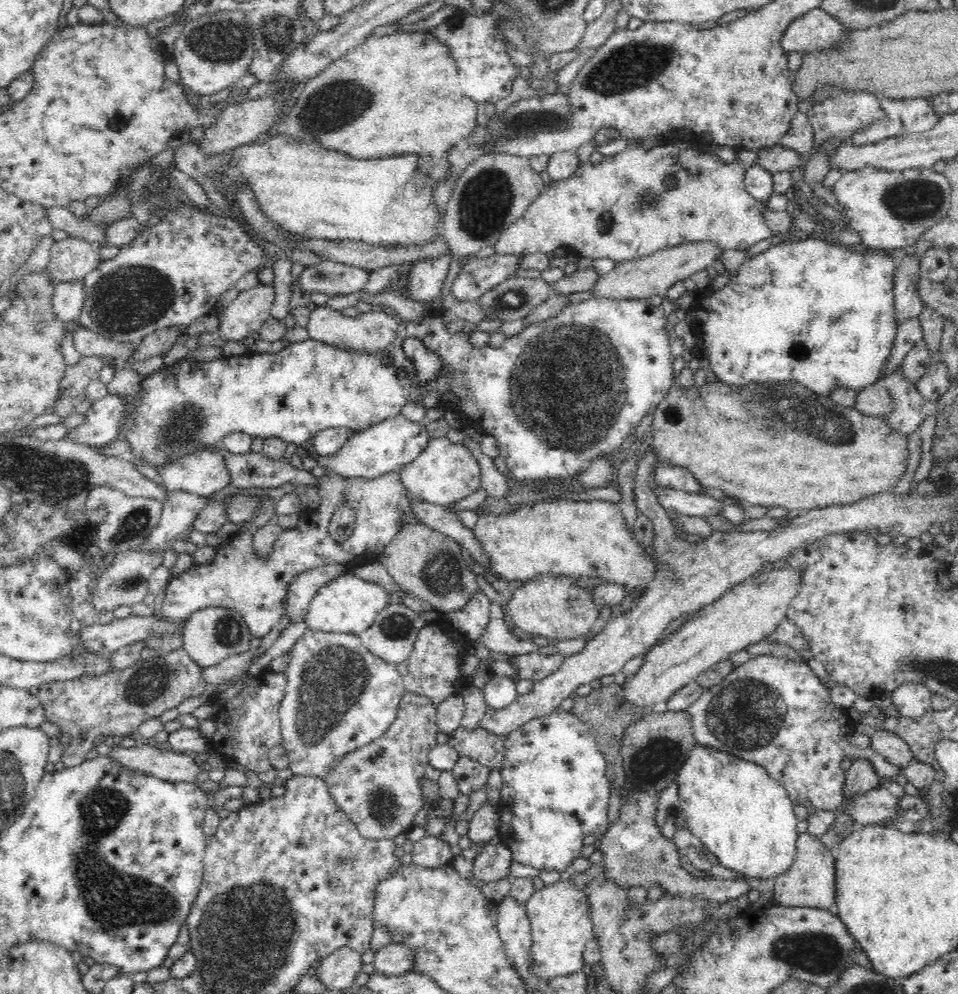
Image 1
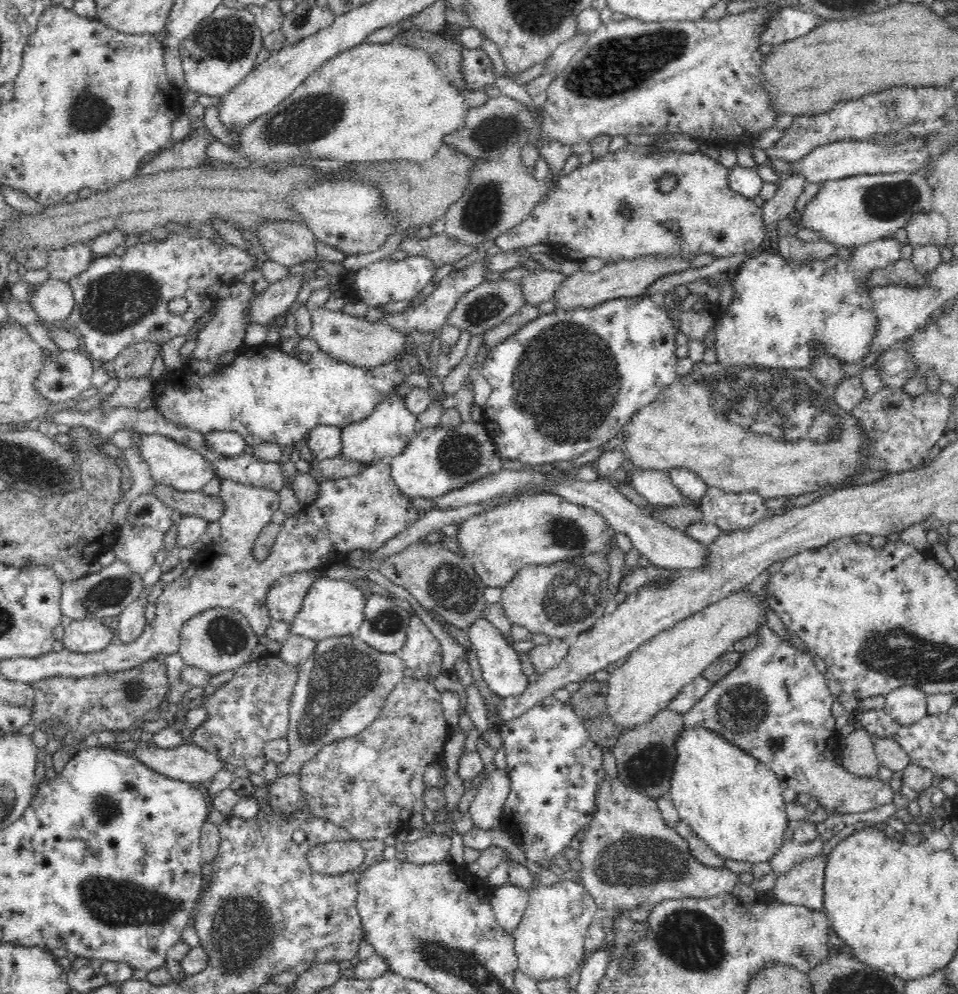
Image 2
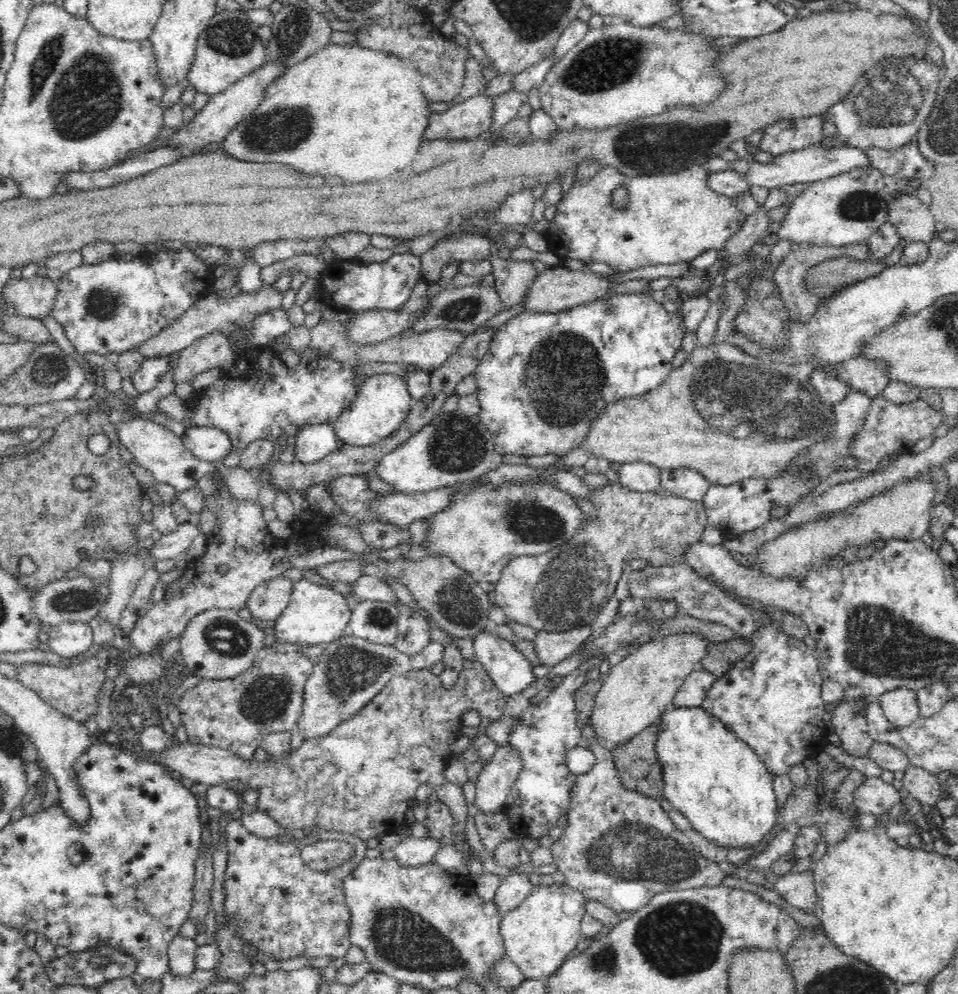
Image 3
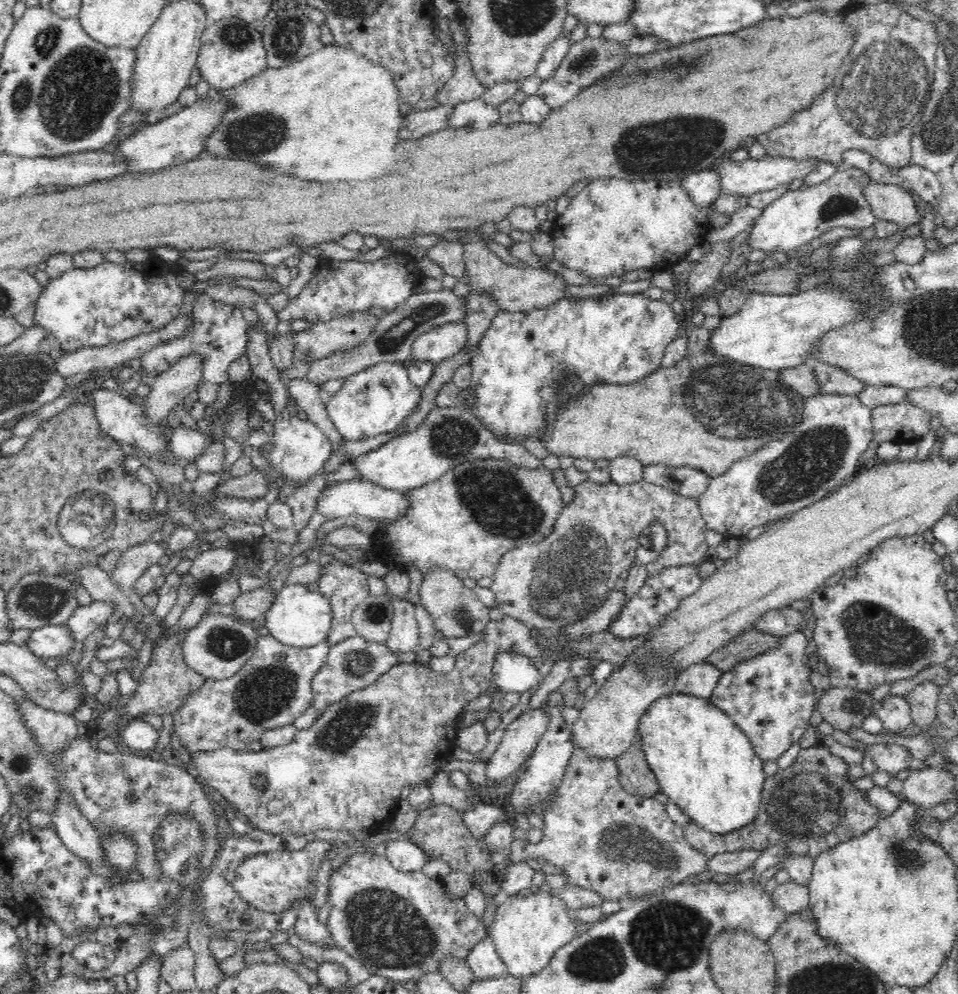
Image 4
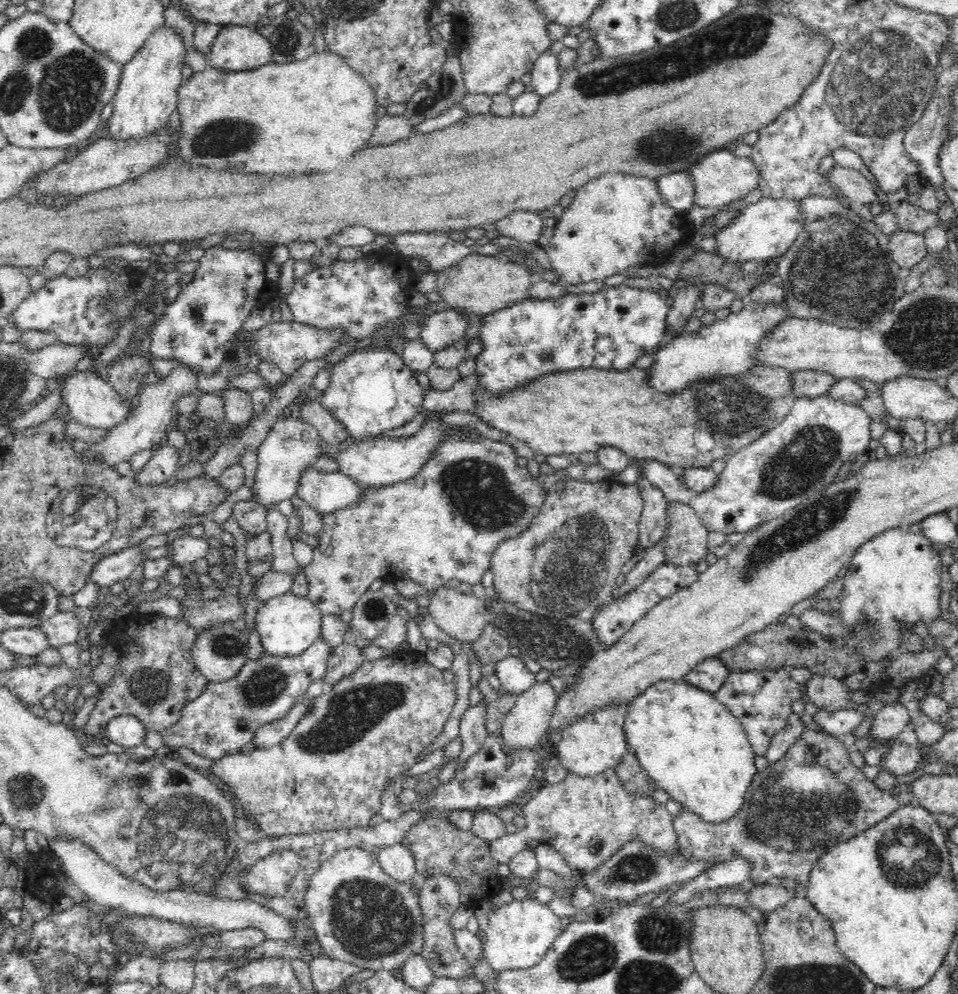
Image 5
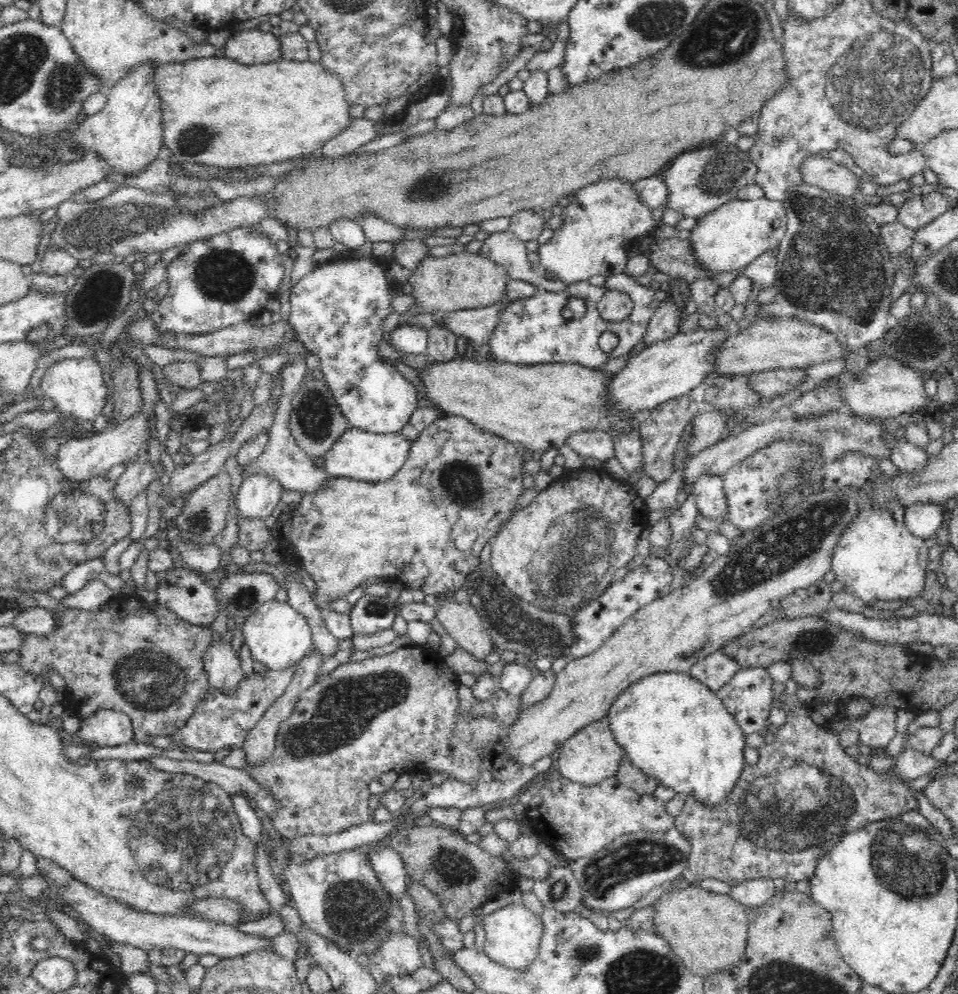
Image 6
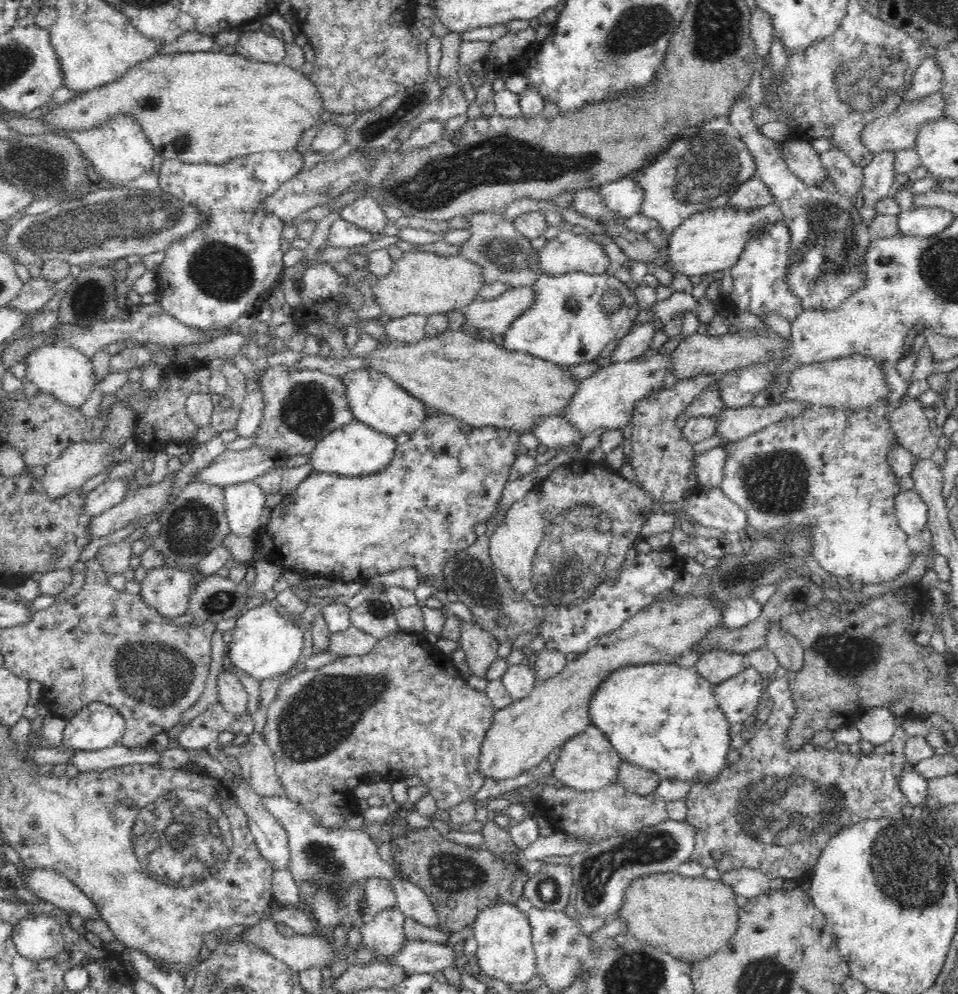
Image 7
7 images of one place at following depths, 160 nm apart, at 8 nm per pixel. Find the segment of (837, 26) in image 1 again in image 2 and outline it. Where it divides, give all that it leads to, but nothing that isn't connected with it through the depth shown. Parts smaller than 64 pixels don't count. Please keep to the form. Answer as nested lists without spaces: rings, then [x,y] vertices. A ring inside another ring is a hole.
[[[782,8],[780,14],[776,14],[764,36],[762,41],[765,42],[767,47],[772,45],[780,46],[786,42],[792,42],[796,38],[808,36],[816,30],[816,26],[824,24],[825,18],[822,15],[817,15],[814,11],[801,9]]]

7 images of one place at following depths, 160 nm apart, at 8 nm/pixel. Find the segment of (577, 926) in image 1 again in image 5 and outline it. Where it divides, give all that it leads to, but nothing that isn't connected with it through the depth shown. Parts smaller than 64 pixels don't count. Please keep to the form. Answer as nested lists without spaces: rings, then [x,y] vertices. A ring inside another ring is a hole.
[[[534,898],[513,899],[508,904],[491,911],[486,931],[483,934],[484,952],[488,964],[498,972],[524,970],[536,966],[546,956],[550,946],[564,932],[562,919],[548,904]]]

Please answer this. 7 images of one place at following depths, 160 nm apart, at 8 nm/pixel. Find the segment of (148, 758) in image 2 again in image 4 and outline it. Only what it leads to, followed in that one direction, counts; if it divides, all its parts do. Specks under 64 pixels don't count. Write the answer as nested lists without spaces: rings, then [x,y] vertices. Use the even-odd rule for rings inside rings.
[[[505,615],[501,620],[491,621],[484,630],[486,636],[484,640],[476,643],[474,646],[463,650],[459,655],[455,655],[455,668],[450,674],[438,674],[432,670],[430,664],[422,664],[418,662],[402,663],[394,666],[390,672],[382,674],[381,680],[368,689],[363,689],[353,693],[348,699],[332,704],[326,708],[326,712],[322,716],[317,716],[315,722],[308,729],[300,729],[295,734],[294,740],[276,748],[268,748],[253,752],[249,750],[238,751],[230,748],[218,750],[199,750],[191,753],[190,766],[196,777],[204,784],[209,784],[212,788],[220,791],[228,802],[237,806],[240,817],[245,819],[249,825],[258,830],[264,830],[271,834],[300,834],[312,836],[316,831],[327,829],[328,831],[342,831],[343,833],[360,834],[362,830],[374,834],[382,831],[386,824],[392,824],[396,820],[398,806],[400,806],[400,794],[406,786],[414,788],[416,786],[432,786],[436,774],[442,769],[442,762],[450,760],[454,750],[456,750],[456,738],[458,738],[458,716],[460,710],[467,706],[468,702],[480,698],[482,696],[490,696],[498,692],[497,685],[494,681],[494,673],[492,672],[495,654],[500,651],[519,650],[524,656],[530,657],[536,662],[542,657],[542,647],[538,645],[536,638],[531,635],[531,629],[522,622],[517,622],[514,618]]]

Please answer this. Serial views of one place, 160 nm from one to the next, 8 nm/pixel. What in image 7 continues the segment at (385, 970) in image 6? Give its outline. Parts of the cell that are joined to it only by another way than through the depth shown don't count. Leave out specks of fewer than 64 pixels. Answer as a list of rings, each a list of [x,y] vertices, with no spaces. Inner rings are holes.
[[[386,908],[361,929],[362,945],[373,951],[378,963],[388,963],[406,944],[404,915],[398,908]]]

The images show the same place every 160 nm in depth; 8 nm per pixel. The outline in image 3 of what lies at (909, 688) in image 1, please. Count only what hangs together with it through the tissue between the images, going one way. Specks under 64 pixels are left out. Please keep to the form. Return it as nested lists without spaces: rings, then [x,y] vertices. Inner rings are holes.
[[[898,688],[879,698],[885,717],[899,727],[911,725],[919,717],[917,692]]]

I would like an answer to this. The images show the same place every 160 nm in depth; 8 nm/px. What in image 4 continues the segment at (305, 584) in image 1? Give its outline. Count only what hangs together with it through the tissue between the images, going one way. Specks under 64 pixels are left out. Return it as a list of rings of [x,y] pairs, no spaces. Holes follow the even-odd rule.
[[[260,586],[256,590],[248,590],[234,600],[235,617],[241,620],[258,619],[265,621],[268,612],[275,606],[276,592],[272,586]]]

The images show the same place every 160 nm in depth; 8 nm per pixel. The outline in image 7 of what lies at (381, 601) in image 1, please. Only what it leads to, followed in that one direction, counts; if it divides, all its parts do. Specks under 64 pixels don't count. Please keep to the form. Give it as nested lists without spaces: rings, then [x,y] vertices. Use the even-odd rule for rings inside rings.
[[[262,604],[252,608],[237,619],[228,646],[227,664],[238,673],[246,673],[257,681],[272,679],[288,672],[297,664],[304,650],[304,632],[300,630],[298,620],[290,620],[279,606]]]

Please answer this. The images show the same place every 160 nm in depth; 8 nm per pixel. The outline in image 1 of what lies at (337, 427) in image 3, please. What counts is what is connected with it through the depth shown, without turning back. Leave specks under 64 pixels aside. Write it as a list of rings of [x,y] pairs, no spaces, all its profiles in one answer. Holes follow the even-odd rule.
[[[400,412],[394,418],[388,418],[378,425],[370,426],[366,430],[353,431],[348,442],[332,456],[316,456],[318,465],[331,470],[342,478],[363,478],[363,480],[376,480],[384,474],[397,472],[400,474],[406,465],[412,464],[418,456],[428,448],[431,436],[423,424],[410,422]]]

